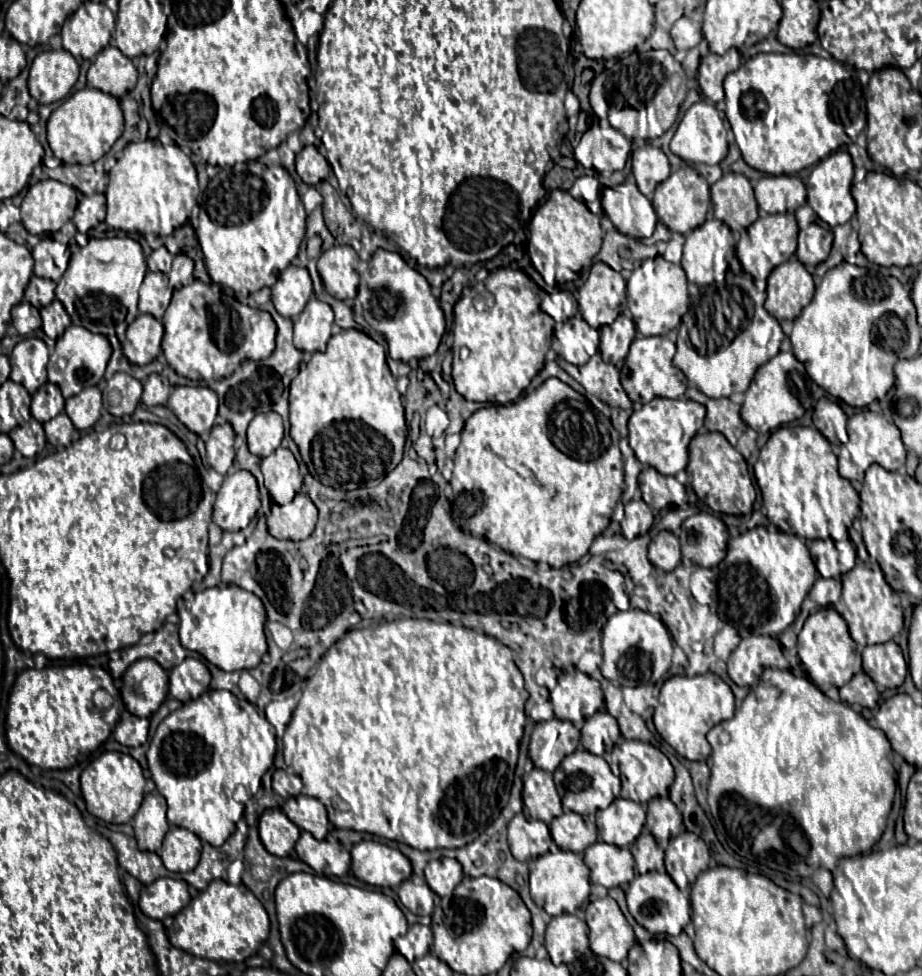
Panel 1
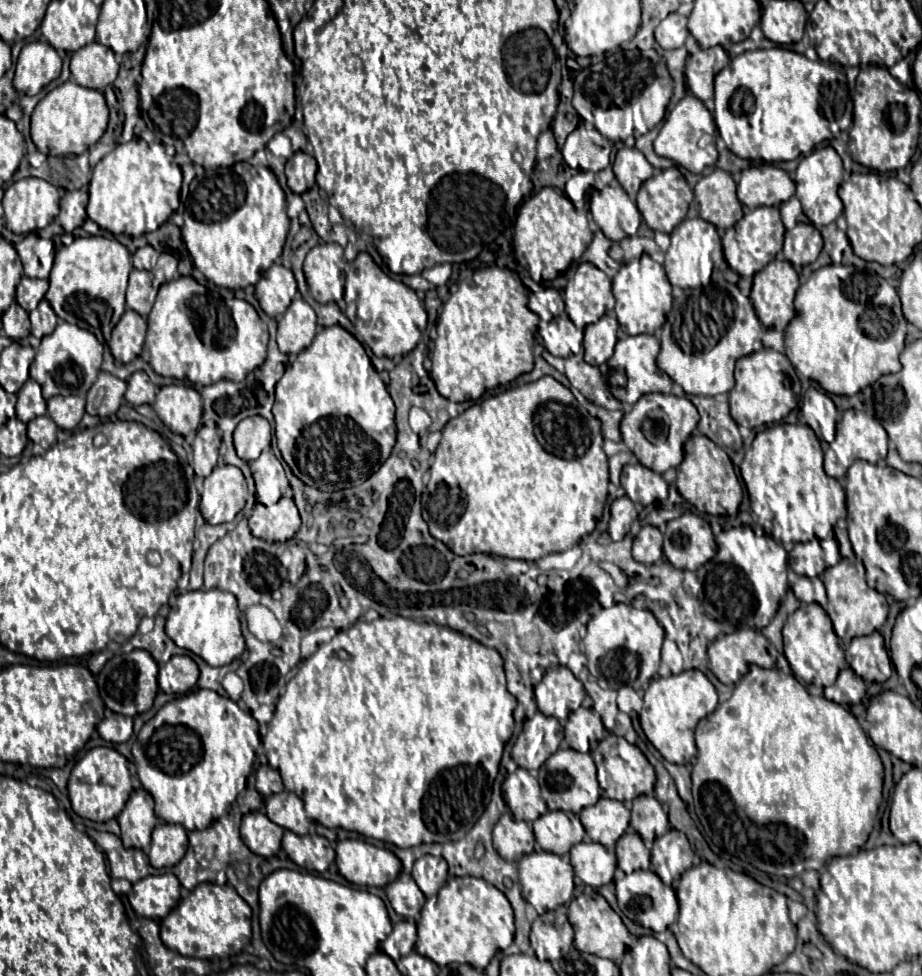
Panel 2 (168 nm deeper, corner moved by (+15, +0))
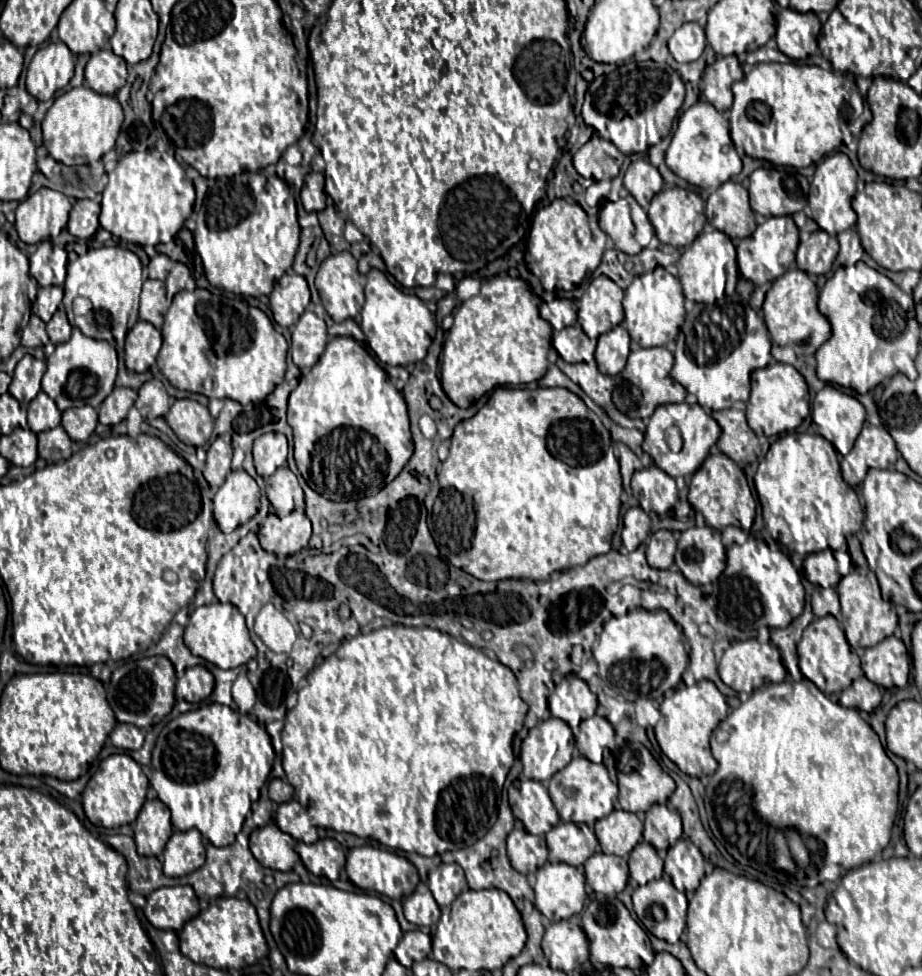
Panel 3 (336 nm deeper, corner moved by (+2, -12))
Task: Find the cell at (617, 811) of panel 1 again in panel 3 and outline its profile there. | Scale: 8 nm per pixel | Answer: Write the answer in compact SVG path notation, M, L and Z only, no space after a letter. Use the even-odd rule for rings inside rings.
M613 810L607 818L601 818L595 824L595 836L601 844L601 850L621 858L627 858L635 844L641 842L641 832L641 818L625 810Z

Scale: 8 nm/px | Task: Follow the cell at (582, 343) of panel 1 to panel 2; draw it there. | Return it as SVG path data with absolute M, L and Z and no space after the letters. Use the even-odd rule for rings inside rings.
M565 312L548 322L540 320L538 334L552 356L568 358L583 350L584 332L576 328Z

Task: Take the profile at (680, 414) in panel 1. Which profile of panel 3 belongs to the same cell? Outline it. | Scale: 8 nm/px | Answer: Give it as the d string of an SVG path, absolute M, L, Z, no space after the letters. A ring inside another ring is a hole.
M681 402L681 404L667 404L667 406L659 406L655 410L655 414L651 416L649 424L647 424L647 430L645 430L645 442L643 442L643 450L653 458L653 462L669 472L669 476L677 478L677 476L691 476L697 472L697 468L703 464L705 456L709 454L711 446L717 444L721 436L721 428L719 424L715 422L713 416L709 416L699 404L687 404L687 402ZM669 426L677 426L681 430L681 436L683 436L683 448L679 452L673 452L667 442L665 442L665 430Z

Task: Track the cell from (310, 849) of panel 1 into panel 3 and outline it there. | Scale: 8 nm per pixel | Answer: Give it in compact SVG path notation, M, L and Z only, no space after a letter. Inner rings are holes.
M323 838L313 844L297 842L297 854L311 874L325 876L329 880L337 880L345 866L345 850L333 838Z

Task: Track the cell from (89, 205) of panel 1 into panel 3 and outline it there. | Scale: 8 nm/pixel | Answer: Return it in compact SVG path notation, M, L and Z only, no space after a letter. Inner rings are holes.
M77 200L71 208L67 230L77 238L91 238L99 228L99 210L101 206L93 200Z

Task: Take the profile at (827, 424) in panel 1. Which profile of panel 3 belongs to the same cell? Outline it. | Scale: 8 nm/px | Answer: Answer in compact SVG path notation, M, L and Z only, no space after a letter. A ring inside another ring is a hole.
M827 384L811 404L817 434L827 438L839 454L847 454L865 422L865 406L843 388Z

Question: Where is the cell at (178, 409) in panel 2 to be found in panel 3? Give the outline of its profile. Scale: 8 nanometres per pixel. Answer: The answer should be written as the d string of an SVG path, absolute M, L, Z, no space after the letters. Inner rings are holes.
M191 398L175 400L165 420L177 434L177 438L191 446L205 446L205 442L211 438L215 422L207 406L201 406L197 400Z

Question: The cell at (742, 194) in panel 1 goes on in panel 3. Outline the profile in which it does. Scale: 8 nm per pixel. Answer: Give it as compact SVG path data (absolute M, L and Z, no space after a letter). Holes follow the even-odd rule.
M725 182L707 200L707 222L729 238L745 238L755 230L755 214L749 206L749 194L739 182Z

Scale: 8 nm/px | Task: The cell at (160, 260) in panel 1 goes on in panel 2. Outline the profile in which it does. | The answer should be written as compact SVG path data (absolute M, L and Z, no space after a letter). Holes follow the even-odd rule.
M144 246L132 255L133 266L136 269L152 270L156 266L158 252L152 246Z

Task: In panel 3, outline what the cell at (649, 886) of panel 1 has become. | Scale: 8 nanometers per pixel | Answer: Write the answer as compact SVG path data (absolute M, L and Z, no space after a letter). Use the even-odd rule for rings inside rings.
M669 878L639 886L633 892L633 906L637 918L651 934L669 944L679 942L679 936L686 927L688 900Z

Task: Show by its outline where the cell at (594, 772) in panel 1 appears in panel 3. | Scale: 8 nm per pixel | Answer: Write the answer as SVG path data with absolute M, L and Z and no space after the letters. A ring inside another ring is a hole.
M577 756L549 780L549 794L563 822L593 826L599 818L605 818L607 814L613 812L617 784L611 782L607 768L603 764L593 764L591 760Z

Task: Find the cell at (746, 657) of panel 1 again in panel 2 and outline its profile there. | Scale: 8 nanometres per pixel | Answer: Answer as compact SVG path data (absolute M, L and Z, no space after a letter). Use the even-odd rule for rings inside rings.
M740 630L716 638L708 646L710 670L722 684L734 684L752 664L772 668L774 660L770 658L766 646L768 640L754 630Z

